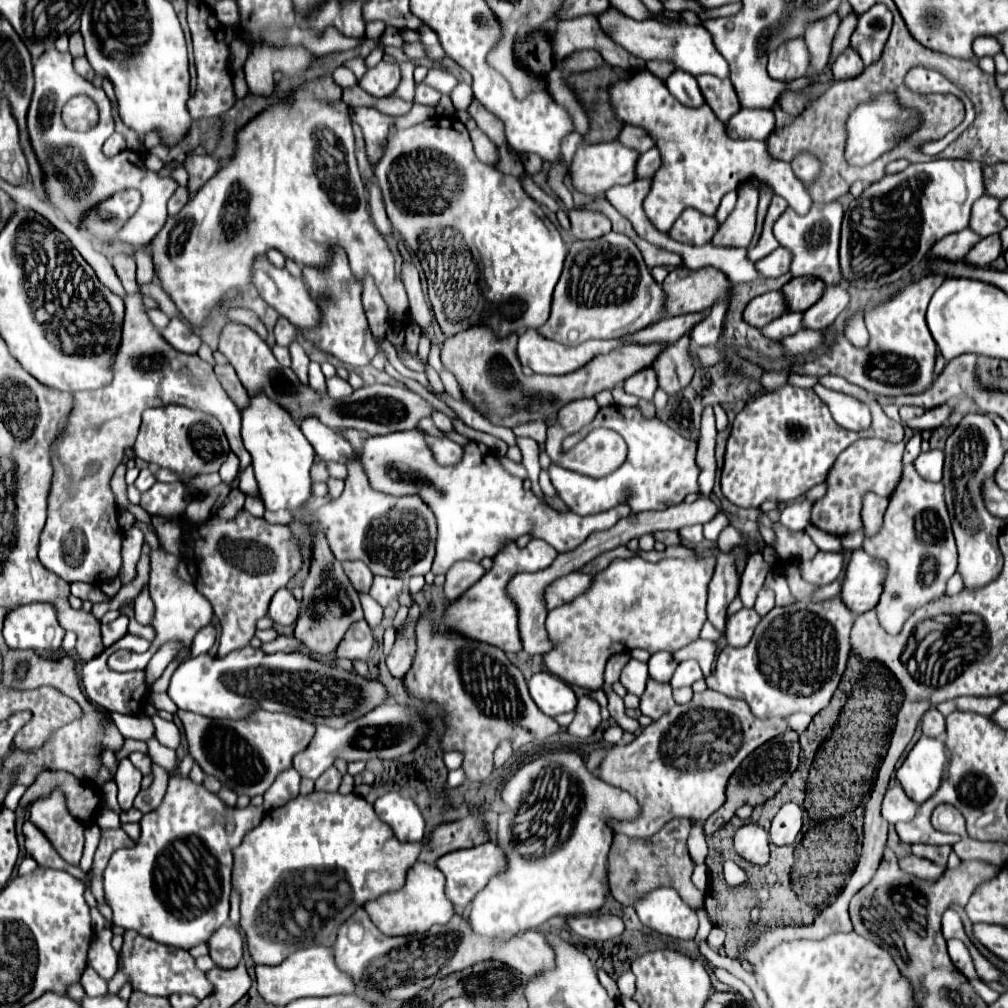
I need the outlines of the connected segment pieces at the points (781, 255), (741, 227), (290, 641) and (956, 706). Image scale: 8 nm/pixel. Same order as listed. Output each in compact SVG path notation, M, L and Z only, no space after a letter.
M777 247L773 253L769 253L765 259L755 263L755 269L761 277L779 277L783 273L789 271L793 261L791 251L787 251L785 247Z
M751 181L747 185L739 185L737 191L739 191L737 207L733 209L731 217L715 233L715 241L719 241L719 245L749 247L753 231L755 231L755 213L757 213L759 191Z
M279 635L277 639L269 641L269 643L263 643L263 651L265 653L277 653L277 651L283 651L283 653L291 653L295 651L299 645L299 641L295 637L285 637L285 635Z
M997 695L989 697L957 697L945 703L939 703L937 709L947 717L953 711L977 711L983 715L993 715L1003 705L1003 699Z

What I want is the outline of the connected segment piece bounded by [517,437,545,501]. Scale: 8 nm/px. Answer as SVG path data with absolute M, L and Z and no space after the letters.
M517 437L517 447L521 449L522 463L529 473L529 479L531 480L531 490L542 501L544 500L543 492L540 488L538 479L541 471L539 464L539 445L529 439L529 437Z

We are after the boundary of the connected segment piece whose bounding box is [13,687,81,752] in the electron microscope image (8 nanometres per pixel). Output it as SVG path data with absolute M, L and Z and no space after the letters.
M51 687L23 691L23 699L25 707L33 711L33 719L17 733L13 745L26 752L41 747L55 729L63 727L67 721L73 721L81 713L73 699Z

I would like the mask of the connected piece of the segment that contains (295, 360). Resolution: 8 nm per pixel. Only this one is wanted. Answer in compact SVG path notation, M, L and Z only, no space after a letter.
M295 339L289 345L291 351L291 369L295 369L295 373L299 373L299 377L303 377L303 381L307 381L307 367L309 367L309 357L303 351L303 347L299 345L299 341Z

